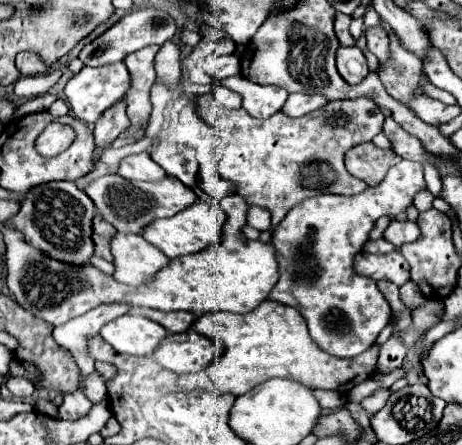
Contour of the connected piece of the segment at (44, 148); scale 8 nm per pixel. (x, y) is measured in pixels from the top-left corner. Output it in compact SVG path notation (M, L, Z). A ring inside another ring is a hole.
M49 123L47 129L37 139L37 151L45 157L59 155L73 143L73 139L75 139L75 131L71 127L61 123Z

